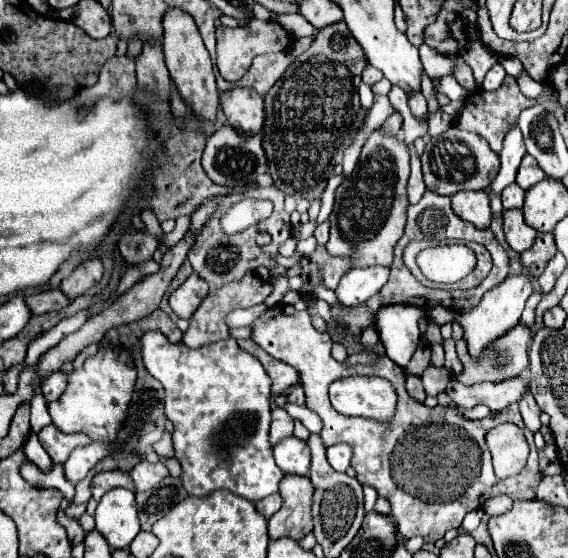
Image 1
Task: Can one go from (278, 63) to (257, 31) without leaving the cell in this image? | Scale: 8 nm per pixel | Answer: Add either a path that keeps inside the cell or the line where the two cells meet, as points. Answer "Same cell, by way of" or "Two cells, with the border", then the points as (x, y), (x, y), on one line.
Two cells, with the border (215, 62), (222, 78), (228, 82), (235, 82), (248, 71), (255, 57), (267, 53), (288, 52)

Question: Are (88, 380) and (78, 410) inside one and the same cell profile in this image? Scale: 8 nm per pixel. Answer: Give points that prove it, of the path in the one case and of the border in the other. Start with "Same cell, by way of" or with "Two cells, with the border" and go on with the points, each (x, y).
Same cell, by way of (86, 395)

